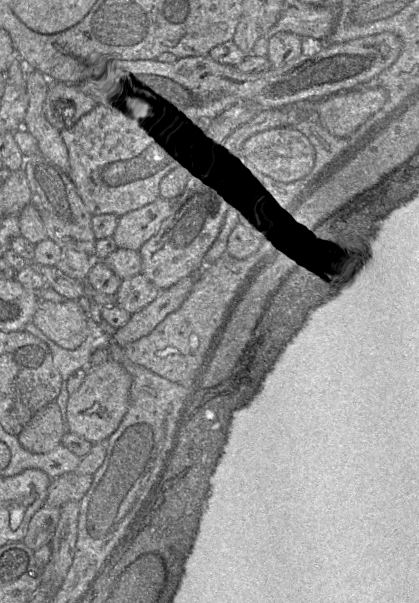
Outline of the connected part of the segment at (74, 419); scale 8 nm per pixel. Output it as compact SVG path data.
M108 360L88 369L76 392L69 396L66 408L68 431L93 445L104 442L118 428L129 406L131 375L117 362Z

